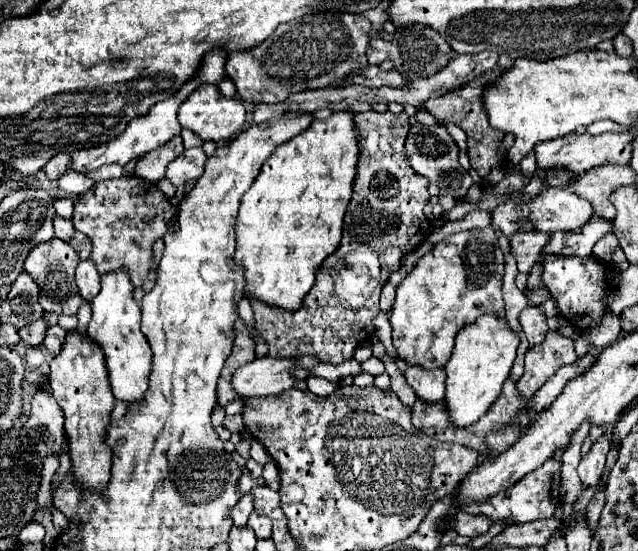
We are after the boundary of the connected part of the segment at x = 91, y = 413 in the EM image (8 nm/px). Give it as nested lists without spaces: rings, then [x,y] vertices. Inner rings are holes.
[[[70,330],[62,352],[50,362],[50,392],[58,400],[66,416],[66,436],[68,436],[68,456],[72,462],[70,472],[74,472],[74,484],[88,492],[104,492],[110,484],[110,464],[112,454],[106,448],[106,428],[110,426],[110,412],[114,408],[114,394],[108,382],[108,368],[102,350],[90,336]]]

